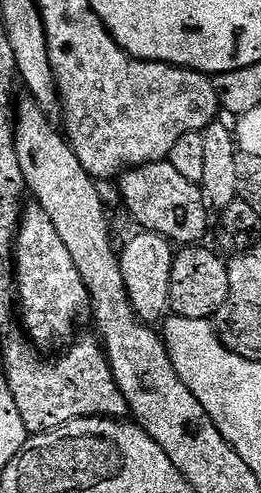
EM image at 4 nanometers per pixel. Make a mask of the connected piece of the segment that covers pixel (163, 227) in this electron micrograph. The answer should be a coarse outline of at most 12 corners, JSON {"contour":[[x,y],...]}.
{"contour":[[169,160],[121,174],[132,220],[178,247],[211,228],[201,188]]}

